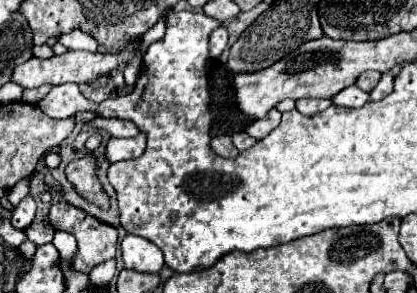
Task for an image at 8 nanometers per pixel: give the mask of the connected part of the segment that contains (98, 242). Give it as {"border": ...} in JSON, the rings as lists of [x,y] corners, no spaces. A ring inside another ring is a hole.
{"border":[[[59,201],[59,203],[53,203],[51,205],[51,211],[49,211],[49,223],[55,227],[55,229],[63,229],[71,235],[75,235],[77,239],[77,255],[75,255],[75,261],[71,265],[71,269],[75,271],[83,271],[83,273],[89,273],[95,265],[107,261],[107,259],[113,259],[115,257],[115,245],[117,245],[117,227],[113,225],[107,225],[95,217],[91,217],[89,213],[85,213],[83,209],[67,203],[67,201]]]}

